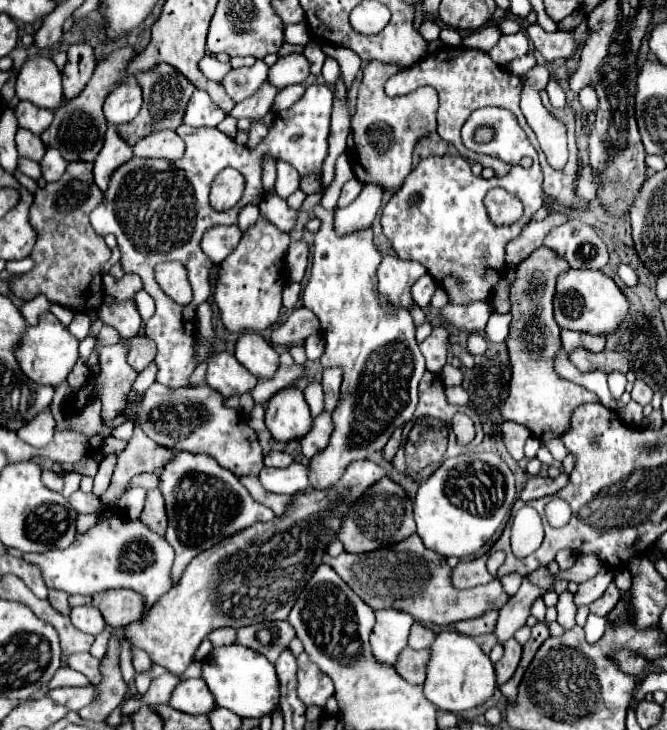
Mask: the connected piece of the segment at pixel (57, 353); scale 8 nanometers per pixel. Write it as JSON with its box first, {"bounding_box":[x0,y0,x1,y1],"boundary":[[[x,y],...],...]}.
{"bounding_box":[16,313,78,385],"boundary":[[[46,313],[40,317],[40,323],[36,327],[28,327],[22,343],[16,349],[16,359],[22,367],[22,371],[36,383],[42,385],[58,385],[66,381],[68,373],[78,361],[78,339],[68,333],[68,329],[52,315]]]}

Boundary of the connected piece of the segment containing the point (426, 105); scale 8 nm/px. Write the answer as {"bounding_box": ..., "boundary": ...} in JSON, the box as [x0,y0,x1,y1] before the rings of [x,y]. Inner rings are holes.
{"bounding_box":[348,61,438,191],"boundary":[[[372,61],[364,67],[364,79],[358,91],[358,105],[352,117],[352,129],[348,137],[348,157],[356,179],[360,183],[376,183],[384,191],[398,191],[412,171],[412,151],[420,137],[436,131],[438,93],[430,87],[416,89],[404,97],[388,97],[384,83],[402,67]],[[374,147],[388,147],[386,151]]]}

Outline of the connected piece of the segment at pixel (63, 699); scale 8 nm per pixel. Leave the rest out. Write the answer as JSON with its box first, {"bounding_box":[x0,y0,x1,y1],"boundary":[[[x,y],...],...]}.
{"bounding_box":[36,687,94,711],"boundary":[[[64,687],[64,689],[52,689],[44,693],[42,689],[36,693],[36,697],[52,697],[56,703],[80,711],[84,705],[90,705],[94,701],[94,687]]]}

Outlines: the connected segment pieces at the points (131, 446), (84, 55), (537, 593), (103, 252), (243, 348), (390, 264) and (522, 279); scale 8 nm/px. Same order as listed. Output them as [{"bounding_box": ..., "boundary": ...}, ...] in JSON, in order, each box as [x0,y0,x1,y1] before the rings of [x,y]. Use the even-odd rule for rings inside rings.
[{"bounding_box":[104,425,172,501],"boundary":[[[136,425],[134,429],[134,437],[128,441],[128,445],[124,447],[124,451],[118,457],[118,465],[116,471],[112,475],[112,485],[108,487],[104,501],[118,501],[120,495],[126,489],[126,483],[138,475],[138,473],[154,473],[158,469],[162,469],[168,459],[170,459],[172,451],[164,449],[160,445],[156,445],[150,437],[146,437],[146,433]]]},{"bounding_box":[62,43,96,100],"boundary":[[[74,43],[68,47],[68,63],[62,71],[63,95],[67,100],[77,97],[86,87],[96,69],[94,49],[88,43]]]},{"bounding_box":[494,577,554,643],"boundary":[[[528,577],[522,579],[518,593],[508,599],[504,609],[500,609],[500,617],[498,617],[498,623],[494,629],[494,635],[500,639],[500,643],[508,641],[526,623],[532,603],[536,599],[544,597],[544,593],[548,593],[552,589],[554,589],[554,583],[550,583],[546,589],[542,589],[542,587],[534,585]]]},{"bounding_box":[8,161,110,313],"boundary":[[[84,161],[68,163],[60,181],[48,183],[34,193],[30,207],[30,225],[36,229],[36,245],[30,253],[34,269],[16,275],[8,281],[10,291],[22,299],[46,295],[52,303],[72,309],[74,313],[98,311],[102,305],[102,265],[110,259],[110,249],[104,239],[92,229],[88,215],[102,203],[104,193],[94,185],[92,165]]]},{"bounding_box":[234,333,278,379],"boundary":[[[258,333],[240,335],[234,355],[258,379],[270,379],[278,369],[278,353]]]},{"bounding_box":[378,255,426,309],"boundary":[[[384,255],[378,267],[378,291],[388,295],[394,305],[410,309],[414,305],[410,287],[424,273],[426,269],[418,261],[402,261],[396,255]]]},{"bounding_box":[500,247,600,441],"boundary":[[[538,247],[516,267],[516,281],[510,283],[510,303],[518,305],[520,313],[510,325],[506,337],[506,349],[510,353],[510,393],[502,403],[500,413],[504,421],[516,421],[530,429],[530,433],[540,441],[550,441],[562,437],[570,429],[570,417],[576,407],[584,403],[600,403],[598,395],[562,379],[554,371],[554,357],[562,349],[560,327],[554,321],[552,299],[554,287],[560,273],[570,269],[562,257],[546,247]],[[550,435],[550,439],[544,439]]]}]

